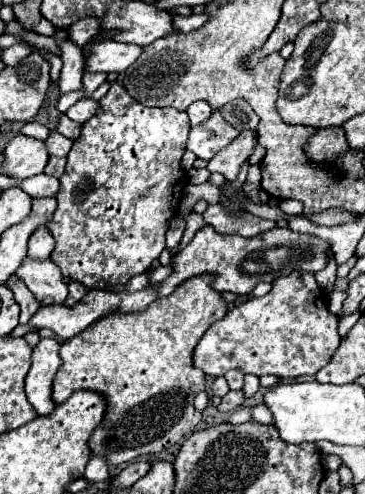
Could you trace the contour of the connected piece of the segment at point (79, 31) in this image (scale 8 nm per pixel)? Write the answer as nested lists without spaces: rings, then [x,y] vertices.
[[[86,17],[74,25],[68,27],[68,35],[70,39],[74,39],[74,43],[78,43],[80,47],[86,45],[86,41],[90,41],[94,35],[100,33],[100,25],[98,25],[98,19],[96,17]]]

